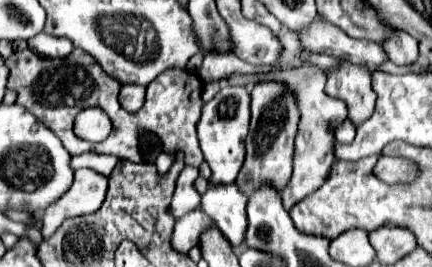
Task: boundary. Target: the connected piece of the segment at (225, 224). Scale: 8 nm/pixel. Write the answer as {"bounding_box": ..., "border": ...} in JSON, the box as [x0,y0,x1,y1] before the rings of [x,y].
{"bounding_box":[201,186,247,248],"border":[[[209,186],[201,198],[201,210],[215,222],[223,236],[231,242],[233,248],[243,244],[243,234],[247,232],[247,196],[235,186]]]}

